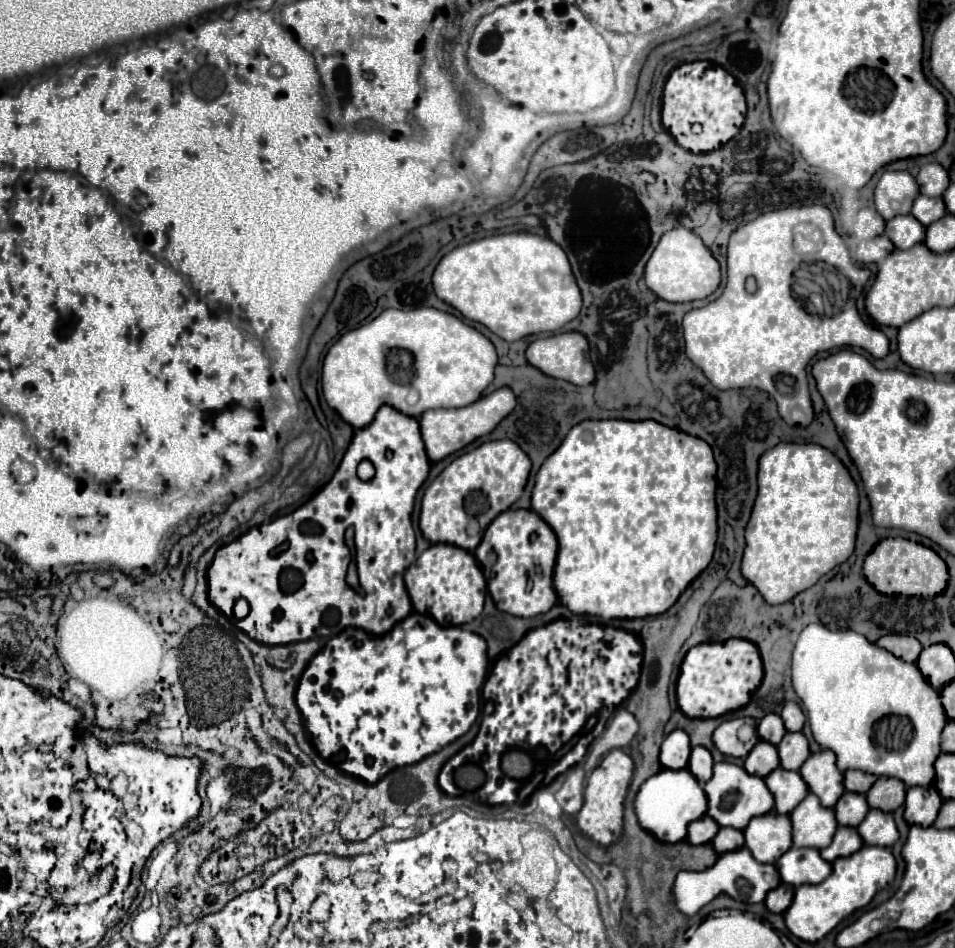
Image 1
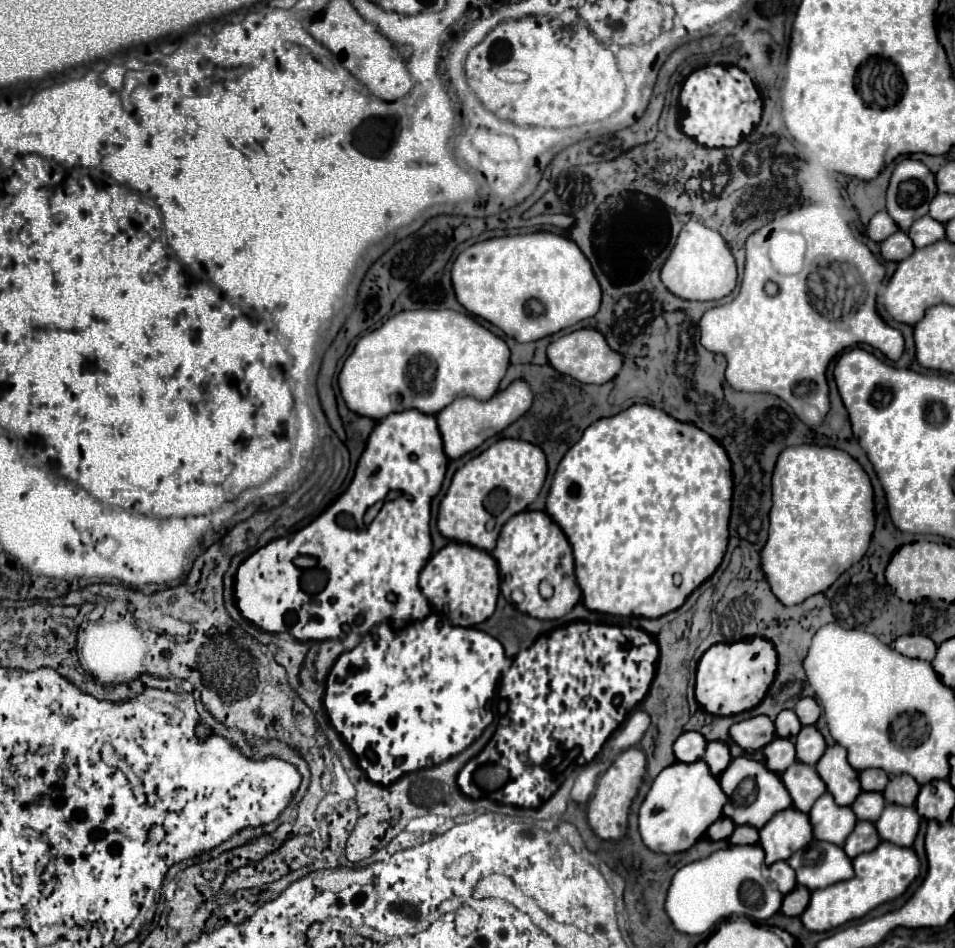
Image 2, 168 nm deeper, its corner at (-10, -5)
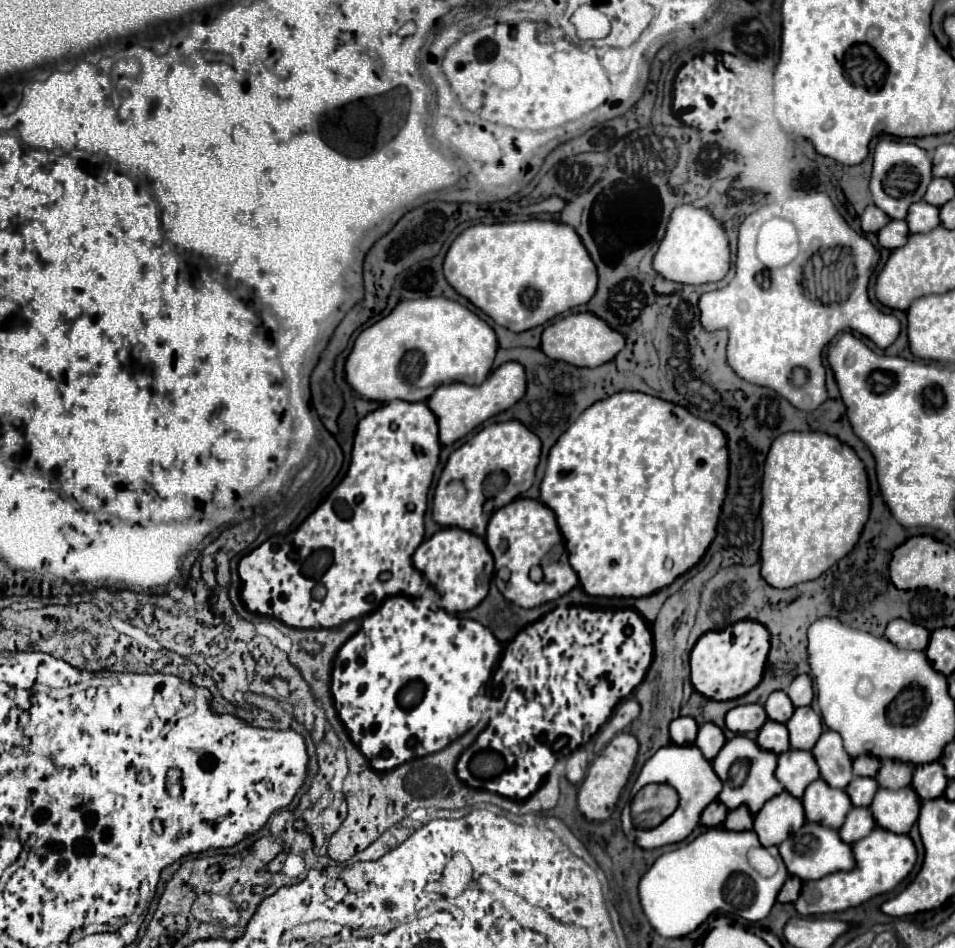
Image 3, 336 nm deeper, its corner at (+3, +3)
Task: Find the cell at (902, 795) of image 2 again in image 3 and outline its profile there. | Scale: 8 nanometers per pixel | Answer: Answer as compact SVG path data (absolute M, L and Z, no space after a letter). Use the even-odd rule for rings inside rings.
M887 759L887 761L883 761L875 781L879 783L879 787L903 789L903 787L911 785L911 777L913 777L913 765L903 763L903 761Z

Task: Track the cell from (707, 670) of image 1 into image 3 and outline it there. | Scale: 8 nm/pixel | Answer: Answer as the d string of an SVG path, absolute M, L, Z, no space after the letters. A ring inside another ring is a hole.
M737 621L723 631L705 633L691 651L691 683L695 691L715 701L729 701L749 693L765 671L769 631L757 621Z

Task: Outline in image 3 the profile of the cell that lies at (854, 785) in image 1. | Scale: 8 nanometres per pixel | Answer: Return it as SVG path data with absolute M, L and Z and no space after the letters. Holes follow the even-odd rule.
M865 755L853 759L853 775L855 777L875 777L879 771L879 759Z

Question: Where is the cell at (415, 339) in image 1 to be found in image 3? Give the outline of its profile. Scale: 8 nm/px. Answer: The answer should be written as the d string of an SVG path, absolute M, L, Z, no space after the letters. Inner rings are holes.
M445 297L401 301L387 317L379 319L377 323L359 333L345 361L345 381L357 397L367 401L427 401L433 391L443 383L461 381L467 385L481 385L491 371L495 351L495 331L467 307Z

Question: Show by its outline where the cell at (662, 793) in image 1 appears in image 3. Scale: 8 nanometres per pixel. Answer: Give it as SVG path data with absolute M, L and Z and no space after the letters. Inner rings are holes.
M679 745L661 747L643 765L631 791L638 792L643 786L649 785L653 781L673 785L673 789L677 789L677 793L681 797L681 805L677 805L677 813L673 813L673 817L669 817L669 821L661 821L657 825L657 829L633 829L633 823L629 821L629 807L623 809L623 813L621 813L623 831L625 831L627 839L637 843L641 849L655 849L655 847L663 847L663 845L671 845L671 843L679 843L679 841L687 839L691 835L691 831L697 827L703 809L711 801L717 799L717 795L721 793L721 787L723 787L719 777L715 775L715 771L711 767L711 763L705 761L703 753L695 745L691 745L691 747L679 747Z

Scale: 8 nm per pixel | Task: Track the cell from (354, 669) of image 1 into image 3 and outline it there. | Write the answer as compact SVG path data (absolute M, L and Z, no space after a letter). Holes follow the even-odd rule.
M389 597L381 609L369 613L361 629L337 651L331 673L333 703L351 741L367 757L375 771L389 771L397 765L441 751L481 719L479 689L493 673L501 643L481 623L445 613L435 601Z

